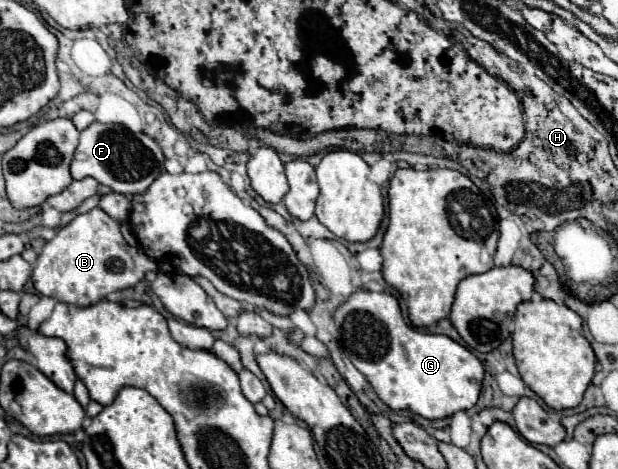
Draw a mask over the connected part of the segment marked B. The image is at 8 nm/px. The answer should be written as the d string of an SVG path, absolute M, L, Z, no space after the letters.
M94 207L92 211L74 217L44 245L36 259L32 281L40 295L86 307L102 301L112 291L134 287L150 271L156 273L158 265L140 249L126 245L118 221L106 215L100 207Z

